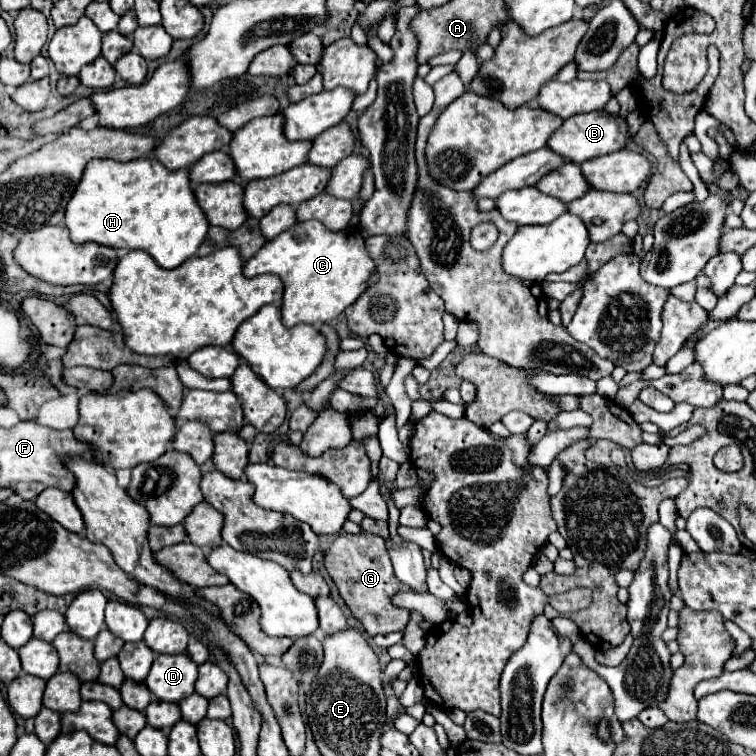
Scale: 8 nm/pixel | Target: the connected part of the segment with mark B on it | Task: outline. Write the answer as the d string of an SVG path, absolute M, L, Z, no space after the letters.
M589 111L589 113L573 115L573 119L565 119L563 125L549 137L547 147L563 157L569 157L573 163L583 163L593 157L623 149L627 145L627 133L629 133L629 125L625 117L611 115L607 111Z

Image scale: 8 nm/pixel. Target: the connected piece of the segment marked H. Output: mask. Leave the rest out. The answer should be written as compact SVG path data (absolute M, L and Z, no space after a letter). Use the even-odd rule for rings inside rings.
M149 157L129 163L117 163L113 159L93 159L85 167L73 199L67 203L65 225L69 227L73 243L95 241L113 249L141 249L147 251L165 269L175 269L185 259L193 257L209 231L209 221L201 215L201 207L197 207L197 197L193 195L189 169L169 171L161 167L157 159Z

